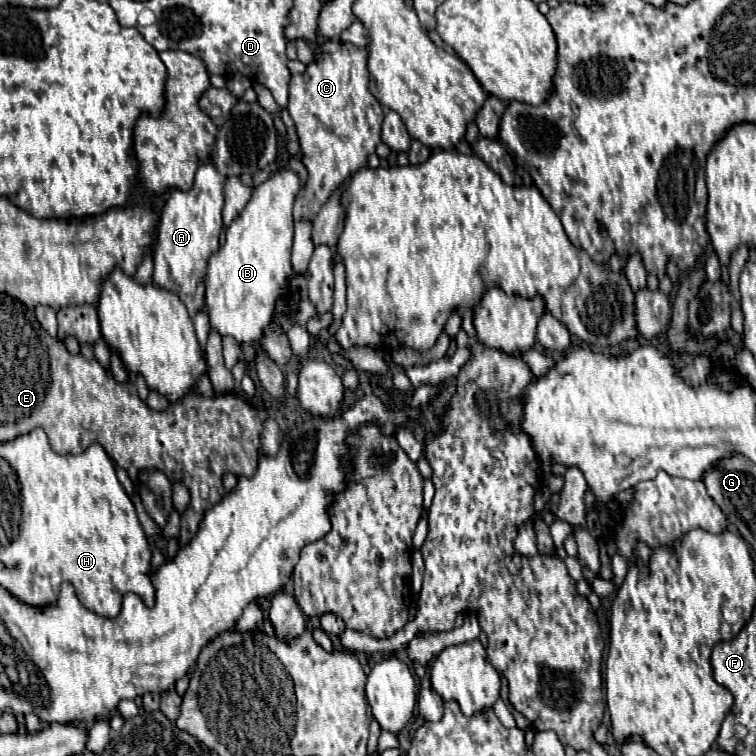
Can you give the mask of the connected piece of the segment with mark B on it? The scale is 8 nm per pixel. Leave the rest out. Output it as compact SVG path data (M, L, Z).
M292 171L276 173L258 185L244 211L228 227L222 247L208 259L202 311L208 315L210 331L218 331L222 337L234 337L242 345L260 339L270 325L276 299L282 297L292 277L292 205L298 189L300 179Z

